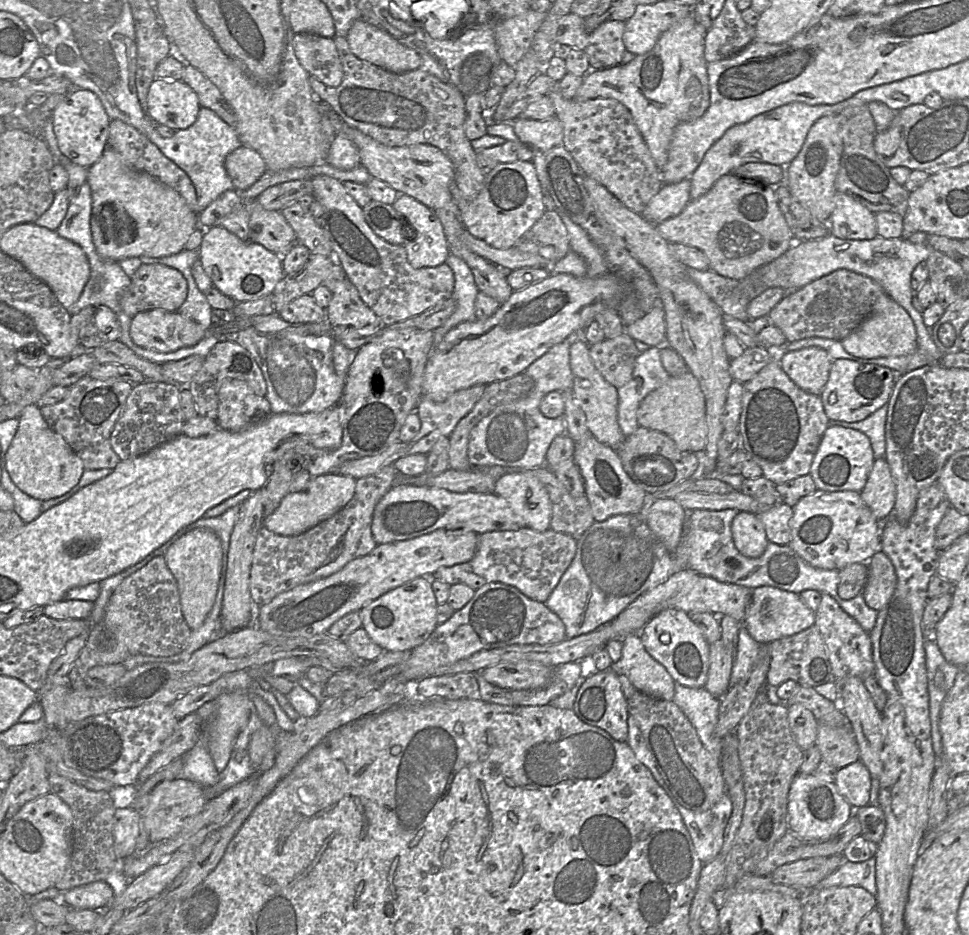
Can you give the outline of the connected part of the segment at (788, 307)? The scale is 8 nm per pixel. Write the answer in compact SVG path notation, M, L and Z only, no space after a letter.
M839 269L787 292L768 317L788 342L813 337L842 341L871 315L875 301L884 293L882 286L871 278Z

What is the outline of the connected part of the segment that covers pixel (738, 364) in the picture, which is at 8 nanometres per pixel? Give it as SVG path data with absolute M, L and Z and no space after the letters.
M765 346L745 348L739 357L730 360L731 376L743 384L752 379L772 358L772 351Z

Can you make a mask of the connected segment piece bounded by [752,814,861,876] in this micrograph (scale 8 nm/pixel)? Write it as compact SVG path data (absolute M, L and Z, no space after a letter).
M853 814L848 822L826 840L802 839L788 830L759 861L752 874L771 875L778 867L800 859L841 855L847 844L861 834L861 824Z

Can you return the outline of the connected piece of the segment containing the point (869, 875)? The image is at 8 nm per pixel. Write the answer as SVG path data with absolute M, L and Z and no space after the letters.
M872 857L864 862L844 861L831 875L821 880L814 889L828 887L859 886L876 897L876 859Z

